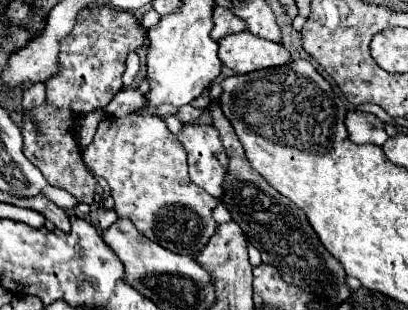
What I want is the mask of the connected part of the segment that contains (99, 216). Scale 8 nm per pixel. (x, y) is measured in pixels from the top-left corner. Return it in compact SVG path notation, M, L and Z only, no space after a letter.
M99 208L95 212L91 212L91 224L97 228L97 230L105 230L109 228L113 222L117 220L117 214L115 210L107 210L107 208Z

